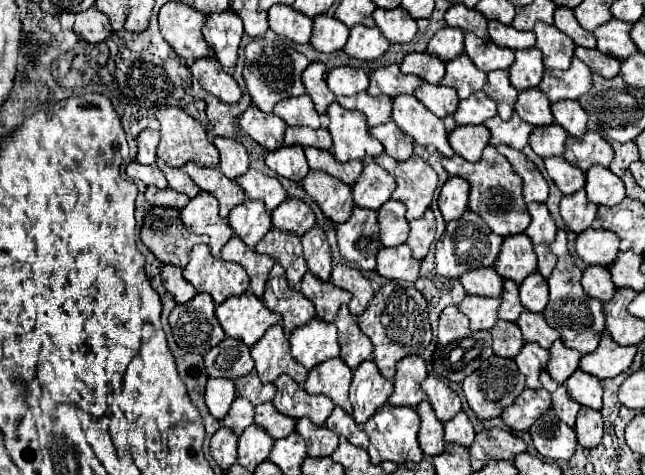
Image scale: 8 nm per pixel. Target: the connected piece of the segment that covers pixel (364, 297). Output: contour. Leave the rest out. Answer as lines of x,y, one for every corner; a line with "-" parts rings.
337,264
331,272
331,282
353,294
353,298
349,302
349,312
353,316
361,316
363,310
367,308
367,304
371,302
371,296
373,296
371,282
363,276
363,272
353,268
353,266

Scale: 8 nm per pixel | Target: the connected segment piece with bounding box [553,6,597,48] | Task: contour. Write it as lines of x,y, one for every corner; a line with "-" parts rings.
559,6
559,8
555,10
555,16
553,16
553,18
555,18
555,26
557,26
563,34
567,34
577,46
583,46
583,48
595,48
595,46
597,46
595,36
581,28
581,24
577,22
577,18
575,18
575,14
573,14
571,8

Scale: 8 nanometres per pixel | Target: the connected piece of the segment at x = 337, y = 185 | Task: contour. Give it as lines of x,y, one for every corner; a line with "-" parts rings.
309,170
301,184
329,220
333,220
335,224
343,224
351,218
355,206
351,186
321,170

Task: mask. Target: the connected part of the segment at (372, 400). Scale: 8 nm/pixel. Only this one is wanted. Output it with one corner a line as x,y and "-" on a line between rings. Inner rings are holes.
367,360
359,364
353,372
351,382
351,404
353,404
353,418
357,424
365,424
373,412
387,402
393,392
393,382
383,378
379,368

